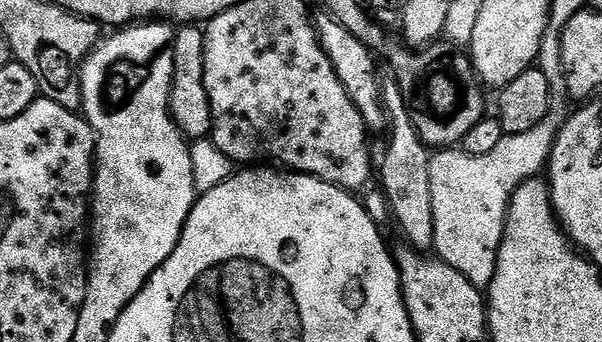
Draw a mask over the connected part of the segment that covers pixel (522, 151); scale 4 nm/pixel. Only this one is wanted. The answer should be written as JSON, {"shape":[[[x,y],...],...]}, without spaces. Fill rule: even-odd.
{"shape":[[[552,23],[547,26],[541,39],[537,68],[544,73],[551,88],[551,103],[548,113],[530,131],[521,131],[521,135],[506,134],[493,151],[486,155],[469,155],[462,148],[452,147],[436,152],[429,167],[429,183],[433,191],[433,227],[435,228],[434,252],[438,260],[443,261],[453,271],[461,271],[469,283],[473,283],[480,291],[486,290],[493,283],[493,275],[497,271],[497,255],[501,247],[501,239],[507,222],[507,208],[511,205],[511,197],[521,187],[521,183],[538,178],[544,172],[545,166],[551,159],[553,143],[557,139],[559,129],[569,116],[567,79],[561,63],[561,35],[563,25]]]}

